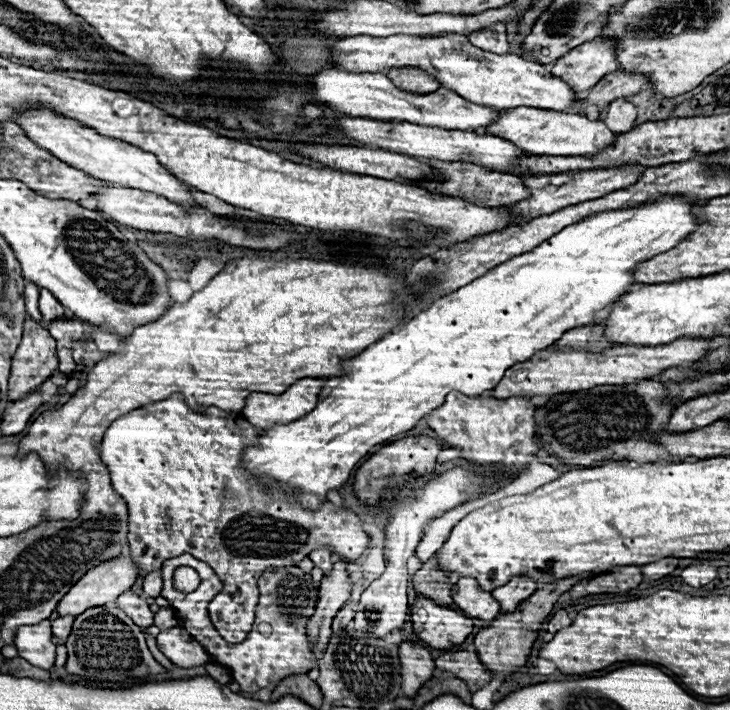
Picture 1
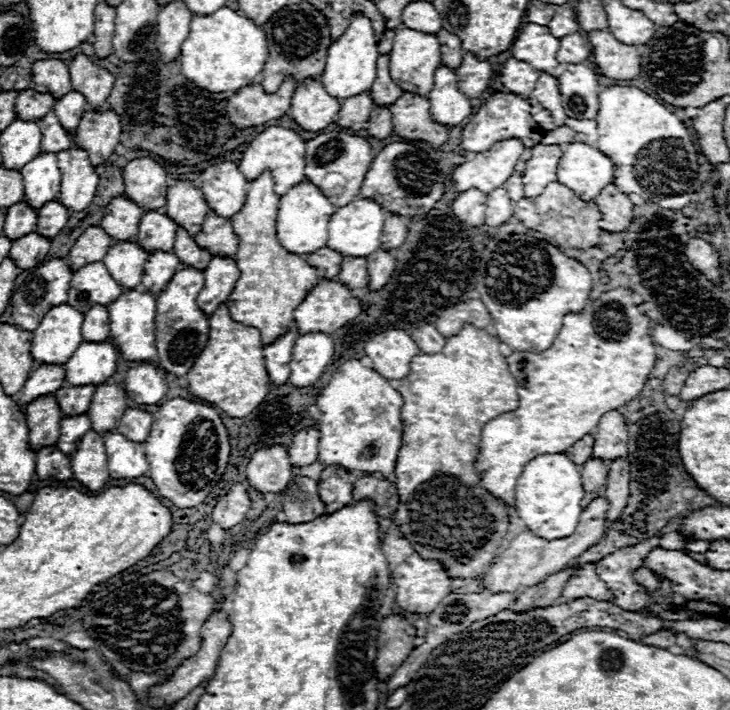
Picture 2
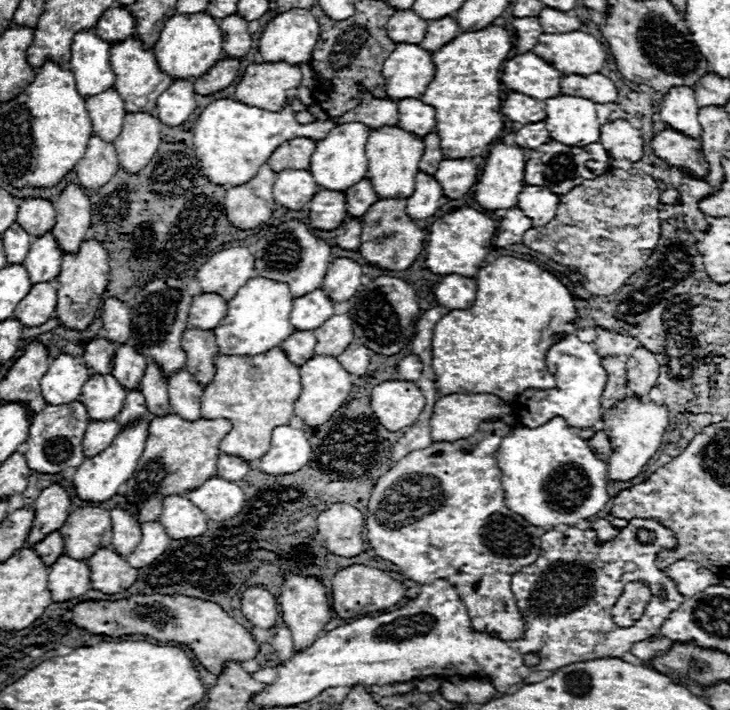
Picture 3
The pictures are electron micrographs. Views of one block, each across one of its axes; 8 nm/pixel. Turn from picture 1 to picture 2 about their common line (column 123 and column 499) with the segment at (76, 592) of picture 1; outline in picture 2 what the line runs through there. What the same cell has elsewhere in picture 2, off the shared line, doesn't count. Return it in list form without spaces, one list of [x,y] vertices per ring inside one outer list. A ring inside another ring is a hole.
[[[604,498],[592,500],[592,504],[582,512],[580,524],[576,526],[576,532],[568,538],[544,540],[544,538],[534,536],[530,530],[520,532],[516,538],[510,540],[510,546],[500,556],[494,558],[494,564],[488,568],[488,572],[482,578],[484,588],[492,594],[496,594],[496,592],[512,592],[514,594],[520,586],[530,588],[530,586],[546,580],[550,574],[564,570],[574,558],[578,558],[582,552],[586,552],[590,546],[594,546],[604,536],[606,510],[608,510],[608,502]]]

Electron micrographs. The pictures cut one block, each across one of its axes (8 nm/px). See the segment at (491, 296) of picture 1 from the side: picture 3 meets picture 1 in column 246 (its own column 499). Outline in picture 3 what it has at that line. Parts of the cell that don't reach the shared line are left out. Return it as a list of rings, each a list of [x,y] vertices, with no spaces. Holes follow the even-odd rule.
[[[552,418],[536,428],[510,428],[500,450],[496,450],[496,460],[502,472],[506,506],[536,528],[576,526],[578,520],[596,516],[610,500],[606,462],[598,460],[588,442],[562,418]]]

